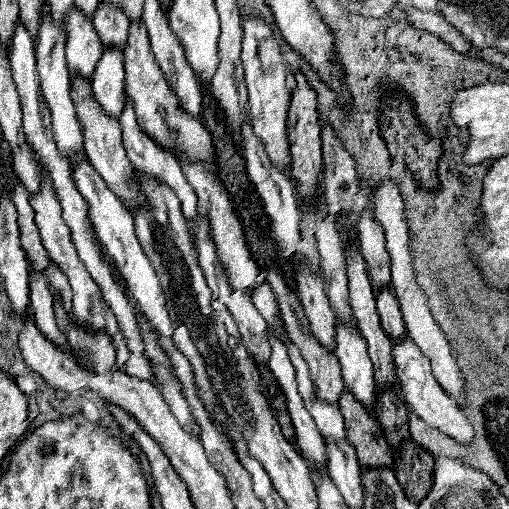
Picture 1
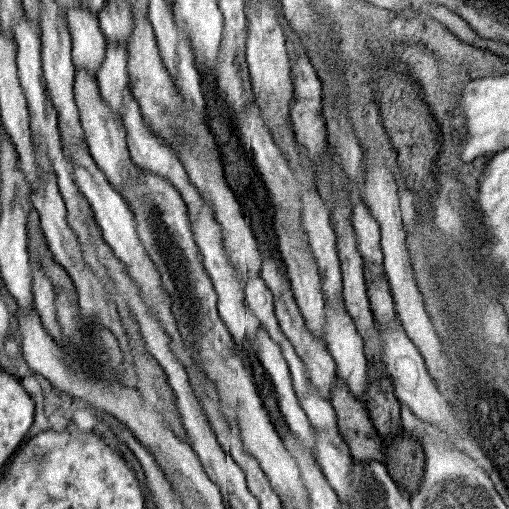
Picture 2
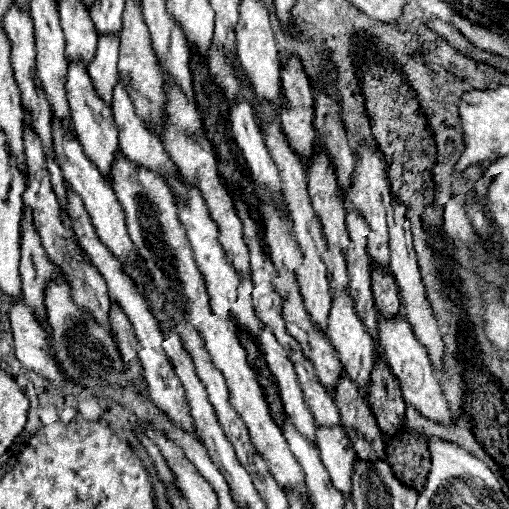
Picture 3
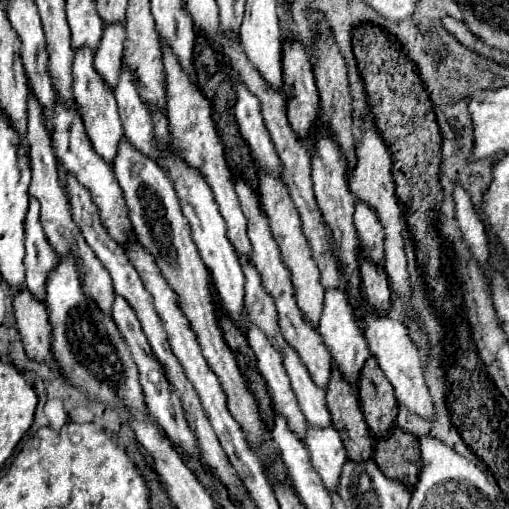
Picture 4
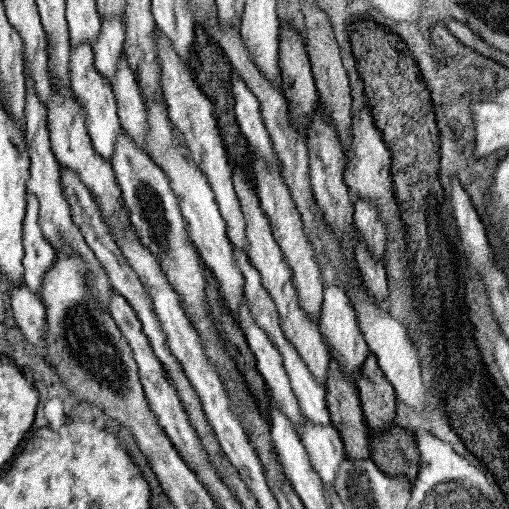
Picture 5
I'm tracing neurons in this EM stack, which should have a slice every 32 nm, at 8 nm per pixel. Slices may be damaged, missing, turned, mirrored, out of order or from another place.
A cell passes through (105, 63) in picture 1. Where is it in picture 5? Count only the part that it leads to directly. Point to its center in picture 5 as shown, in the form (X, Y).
(108, 44)

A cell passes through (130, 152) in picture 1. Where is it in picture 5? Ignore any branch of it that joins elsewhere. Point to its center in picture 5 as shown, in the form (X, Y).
(131, 108)

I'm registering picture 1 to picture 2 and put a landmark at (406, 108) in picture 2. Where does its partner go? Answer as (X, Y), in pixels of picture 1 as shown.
(400, 117)

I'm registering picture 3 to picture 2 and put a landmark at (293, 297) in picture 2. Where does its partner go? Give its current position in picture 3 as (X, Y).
(300, 299)

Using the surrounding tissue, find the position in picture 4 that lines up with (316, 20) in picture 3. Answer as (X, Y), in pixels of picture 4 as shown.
(323, 16)

